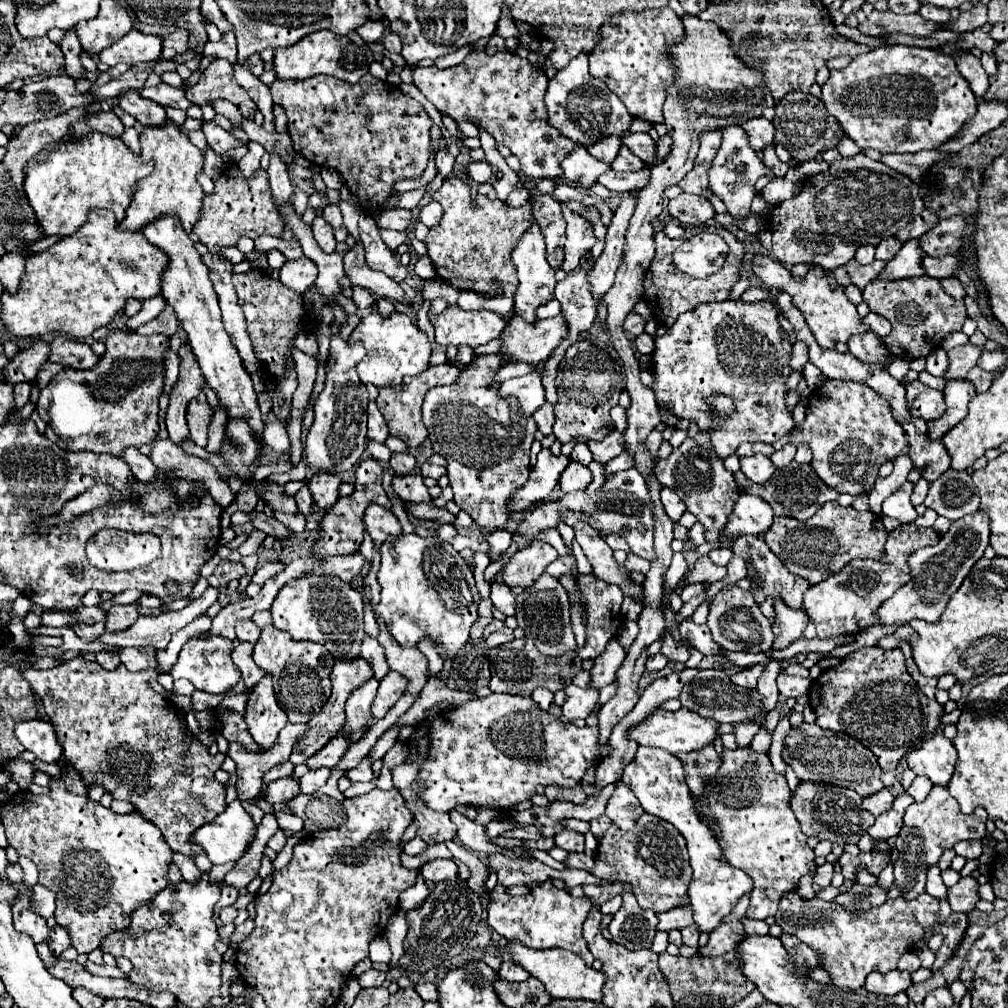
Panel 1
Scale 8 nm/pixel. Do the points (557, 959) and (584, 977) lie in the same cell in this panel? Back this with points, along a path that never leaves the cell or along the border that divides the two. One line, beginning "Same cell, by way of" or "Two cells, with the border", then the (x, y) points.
Same cell, by way of (569, 974)

